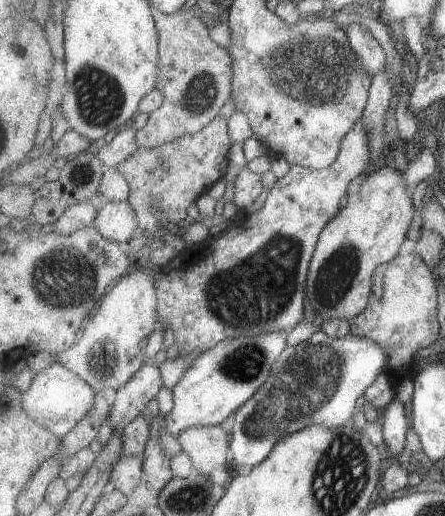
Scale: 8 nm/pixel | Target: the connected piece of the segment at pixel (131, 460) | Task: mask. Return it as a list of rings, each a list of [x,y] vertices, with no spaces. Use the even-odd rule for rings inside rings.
[[[128,455],[120,460],[110,478],[114,488],[121,490],[131,498],[131,494],[138,488],[138,484],[144,482],[144,461],[142,455]]]

